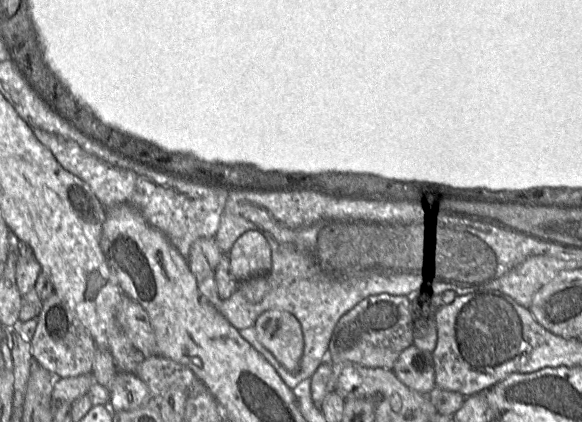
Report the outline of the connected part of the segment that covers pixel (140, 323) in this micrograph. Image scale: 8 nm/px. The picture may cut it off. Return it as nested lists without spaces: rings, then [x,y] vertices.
[[[122,295],[116,310],[117,321],[131,343],[144,357],[156,354],[156,339],[149,316],[137,302]]]

